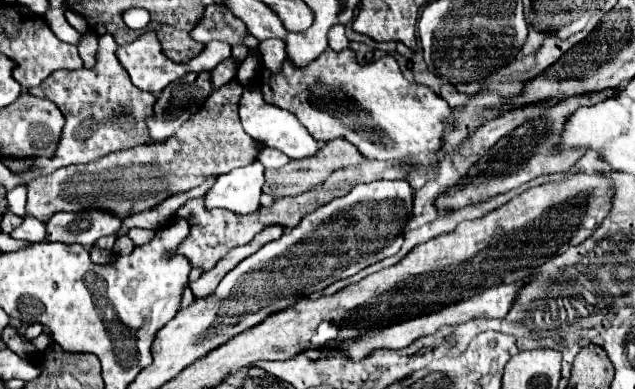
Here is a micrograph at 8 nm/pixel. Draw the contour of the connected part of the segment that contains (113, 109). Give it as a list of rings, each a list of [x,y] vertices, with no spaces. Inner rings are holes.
[[[102,34],[100,36],[100,46],[98,46],[98,54],[96,54],[96,64],[94,68],[78,68],[78,70],[58,70],[54,74],[50,74],[38,88],[30,88],[28,92],[38,96],[38,98],[48,98],[52,100],[60,112],[64,114],[66,118],[66,124],[62,128],[62,134],[60,134],[60,142],[58,142],[58,148],[54,152],[52,158],[32,158],[34,164],[28,168],[28,170],[22,170],[22,172],[16,172],[16,176],[20,176],[22,180],[26,182],[32,182],[40,176],[48,176],[52,174],[54,170],[62,168],[62,166],[70,166],[70,164],[88,164],[90,160],[98,160],[106,154],[112,154],[112,152],[118,152],[118,150],[128,150],[128,148],[134,148],[138,144],[148,144],[150,142],[150,134],[148,134],[148,122],[156,118],[154,114],[154,104],[156,104],[156,96],[152,92],[142,92],[138,90],[132,82],[130,82],[130,76],[128,72],[122,68],[120,60],[116,58],[116,50],[118,50],[118,44],[114,40],[112,34]]]

